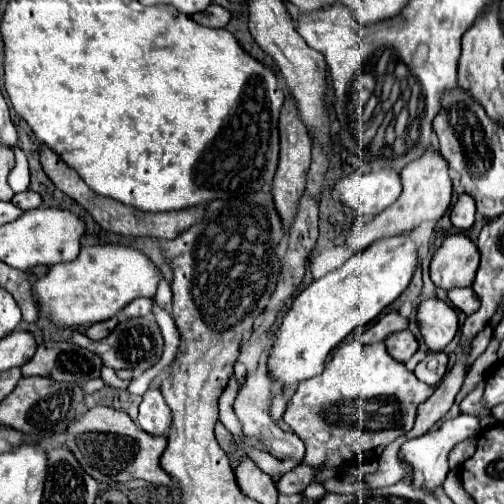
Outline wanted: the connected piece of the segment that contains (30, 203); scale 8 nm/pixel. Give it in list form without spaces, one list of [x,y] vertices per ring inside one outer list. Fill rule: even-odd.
[[[26,190],[26,192],[14,194],[14,198],[12,198],[12,204],[14,204],[14,206],[18,206],[18,208],[22,208],[22,210],[34,210],[34,208],[40,208],[40,204],[42,204],[42,198],[40,198],[36,192],[32,192],[32,190]]]

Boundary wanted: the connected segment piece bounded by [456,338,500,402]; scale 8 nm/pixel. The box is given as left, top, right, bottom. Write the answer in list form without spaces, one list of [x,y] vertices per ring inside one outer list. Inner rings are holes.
[[[492,338],[490,344],[488,344],[488,348],[476,358],[476,362],[472,364],[472,368],[470,368],[470,372],[468,372],[464,384],[462,384],[462,390],[460,390],[458,396],[456,396],[456,402],[460,402],[470,390],[474,390],[476,384],[480,382],[480,378],[484,378],[484,374],[496,364],[496,360],[498,360],[498,358],[496,358],[498,346],[500,346],[500,342],[498,342],[496,338]]]

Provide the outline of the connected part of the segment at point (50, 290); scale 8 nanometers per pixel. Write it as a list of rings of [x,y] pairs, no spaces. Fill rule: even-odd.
[[[84,246],[78,262],[60,262],[38,278],[32,296],[44,314],[58,328],[78,328],[110,320],[138,296],[154,298],[160,270],[138,250],[126,246]]]

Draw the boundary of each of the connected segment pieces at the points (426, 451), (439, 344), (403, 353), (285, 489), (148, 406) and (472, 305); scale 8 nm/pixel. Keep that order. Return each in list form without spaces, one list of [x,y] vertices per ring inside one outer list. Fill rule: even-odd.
[[[458,414],[456,418],[452,420],[444,420],[442,426],[438,430],[432,430],[432,432],[426,432],[424,436],[420,438],[412,438],[412,440],[406,440],[400,448],[400,452],[404,454],[404,458],[412,464],[414,468],[414,480],[416,484],[420,484],[420,488],[436,488],[444,482],[446,474],[448,474],[448,462],[446,462],[446,456],[448,452],[454,448],[454,444],[470,438],[470,436],[476,436],[478,434],[478,416],[474,414]]]
[[[438,298],[424,300],[418,306],[418,326],[420,326],[420,332],[424,336],[426,346],[430,350],[440,352],[456,336],[458,314],[450,304],[442,302]]]
[[[410,330],[394,332],[384,342],[386,342],[388,352],[400,362],[406,362],[418,350],[418,340],[414,338],[414,334]]]
[[[298,464],[294,470],[290,470],[282,476],[282,480],[278,482],[276,488],[282,494],[300,494],[314,480],[314,476],[316,476],[316,470],[312,466]]]
[[[150,388],[140,402],[138,426],[150,436],[164,436],[170,428],[170,408],[156,388]]]
[[[470,286],[448,290],[448,300],[450,300],[458,310],[462,310],[464,314],[472,314],[472,312],[476,312],[476,308],[480,306],[478,296],[474,294],[474,290],[472,290]]]

